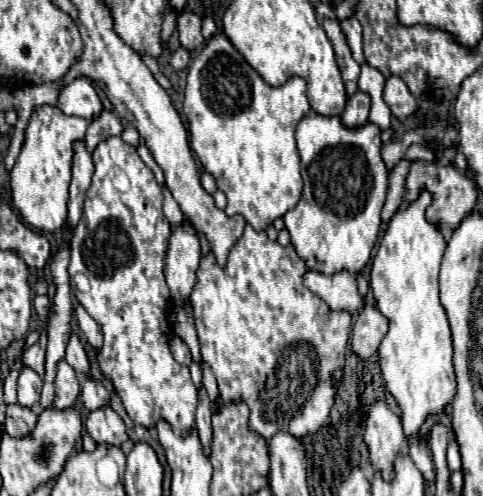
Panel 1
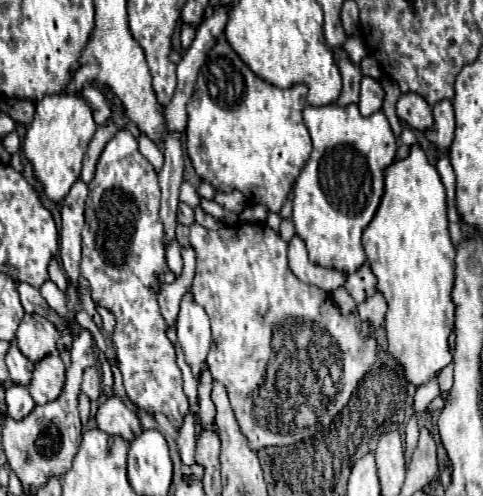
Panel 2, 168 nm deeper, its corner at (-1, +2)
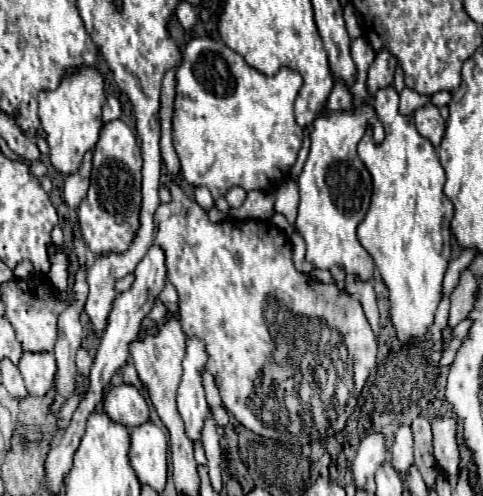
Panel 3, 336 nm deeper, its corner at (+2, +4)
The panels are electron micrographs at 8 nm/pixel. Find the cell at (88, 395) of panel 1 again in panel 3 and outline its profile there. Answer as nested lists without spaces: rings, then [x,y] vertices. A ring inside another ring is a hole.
[[[79,348],[79,352],[77,352],[77,372],[79,372],[83,378],[89,376],[91,364],[93,364],[93,358],[87,354],[87,350]]]

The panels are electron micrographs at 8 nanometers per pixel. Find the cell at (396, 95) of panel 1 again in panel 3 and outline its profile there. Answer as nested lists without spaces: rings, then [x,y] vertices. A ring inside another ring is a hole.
[[[427,102],[425,106],[417,108],[417,110],[413,112],[413,122],[415,122],[419,134],[425,136],[427,140],[431,140],[431,144],[433,144],[435,148],[439,148],[441,138],[443,138],[443,132],[445,132],[445,122],[443,122],[443,118],[439,116],[437,106],[433,106],[431,102]]]

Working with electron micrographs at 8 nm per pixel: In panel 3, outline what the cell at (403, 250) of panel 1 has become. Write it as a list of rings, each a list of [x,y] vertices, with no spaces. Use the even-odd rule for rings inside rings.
[[[395,88],[379,90],[373,98],[375,112],[385,128],[385,140],[381,146],[375,146],[371,134],[359,144],[359,158],[373,176],[373,196],[367,216],[357,228],[357,238],[361,246],[371,254],[375,268],[379,270],[387,290],[389,290],[389,314],[391,324],[401,342],[419,342],[425,340],[427,330],[433,324],[437,306],[443,298],[443,276],[451,260],[451,218],[453,206],[443,194],[445,170],[439,164],[439,158],[433,150],[433,144],[423,138],[409,116],[399,114],[399,94]]]

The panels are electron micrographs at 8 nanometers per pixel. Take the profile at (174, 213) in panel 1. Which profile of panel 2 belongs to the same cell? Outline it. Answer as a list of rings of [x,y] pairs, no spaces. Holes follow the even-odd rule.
[[[176,240],[166,250],[166,264],[168,264],[170,272],[174,272],[174,274],[182,272],[182,256],[180,256],[180,246]]]

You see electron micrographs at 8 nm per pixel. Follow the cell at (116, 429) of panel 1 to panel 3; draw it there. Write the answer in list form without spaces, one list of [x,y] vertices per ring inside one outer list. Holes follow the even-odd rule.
[[[131,384],[113,386],[103,398],[105,414],[125,428],[137,428],[149,420],[149,408],[141,392]]]

